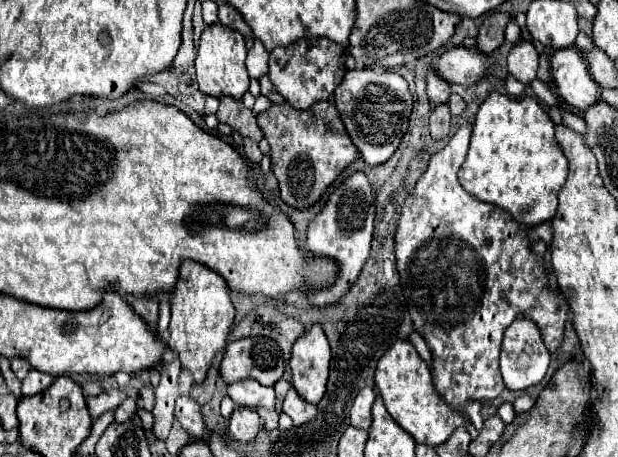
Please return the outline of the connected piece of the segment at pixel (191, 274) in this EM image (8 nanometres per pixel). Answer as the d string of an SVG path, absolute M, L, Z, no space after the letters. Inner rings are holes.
M183 261L177 287L171 295L171 323L167 345L177 353L181 367L193 375L193 381L197 385L201 385L217 353L225 349L227 337L231 333L235 309L229 297L229 287L225 279L221 279L209 267L195 261Z

